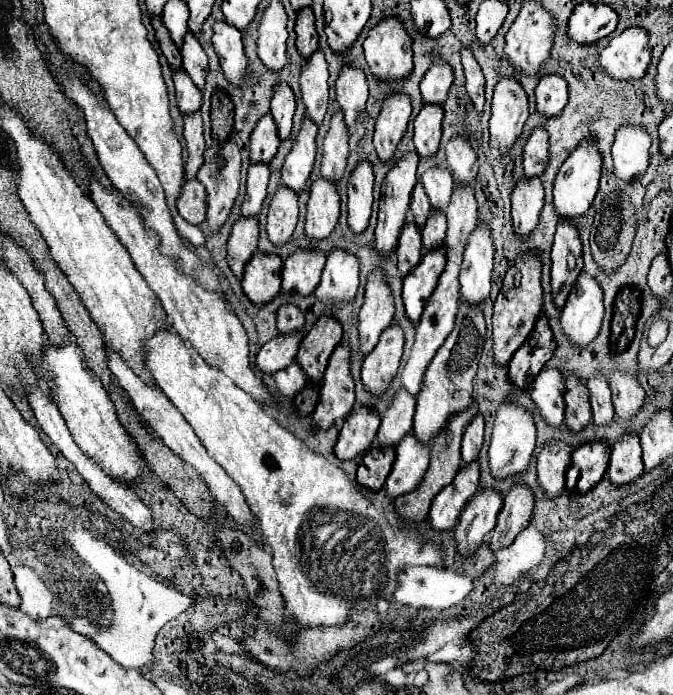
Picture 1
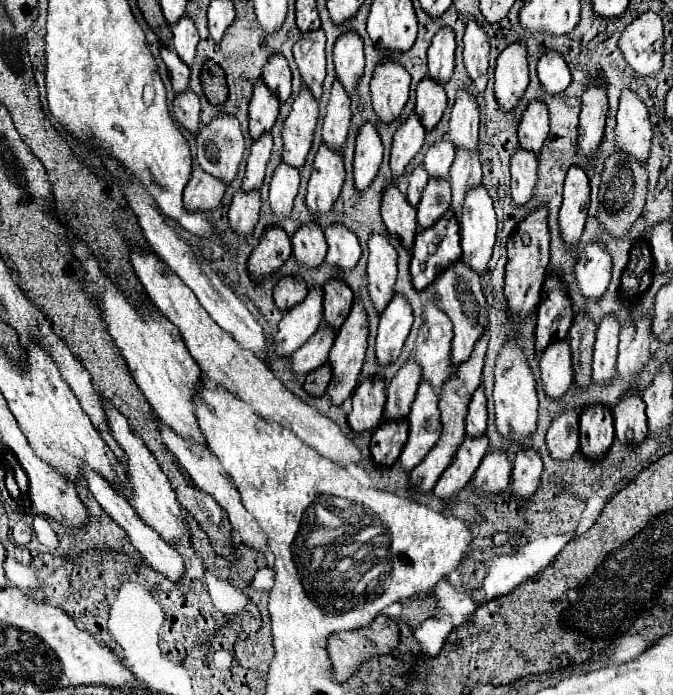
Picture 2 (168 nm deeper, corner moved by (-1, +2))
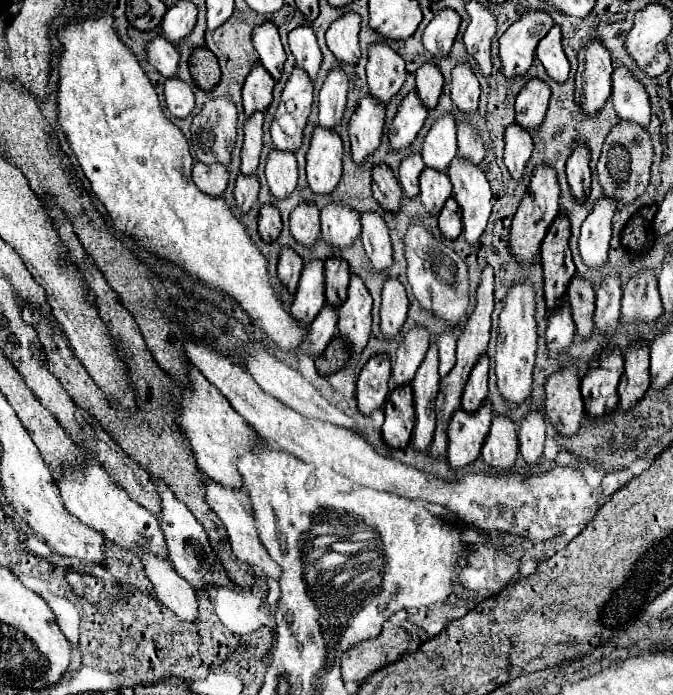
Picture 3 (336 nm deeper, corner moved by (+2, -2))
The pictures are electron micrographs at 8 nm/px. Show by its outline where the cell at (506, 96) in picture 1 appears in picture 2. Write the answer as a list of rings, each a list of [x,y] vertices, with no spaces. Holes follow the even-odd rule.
[[[510,44],[496,62],[494,94],[502,112],[512,112],[528,86],[528,62],[526,48],[522,44]]]

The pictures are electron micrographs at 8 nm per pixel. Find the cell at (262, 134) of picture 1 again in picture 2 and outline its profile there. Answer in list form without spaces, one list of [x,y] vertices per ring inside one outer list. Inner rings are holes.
[[[264,82],[254,86],[252,102],[250,102],[250,136],[252,140],[258,140],[258,136],[272,130],[276,118],[278,118],[278,98],[266,88]]]

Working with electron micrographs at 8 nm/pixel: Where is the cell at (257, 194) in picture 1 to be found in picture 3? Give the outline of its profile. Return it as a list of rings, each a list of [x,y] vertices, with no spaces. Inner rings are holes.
[[[255,112],[245,122],[245,142],[241,148],[241,172],[255,174],[263,146],[263,114]]]

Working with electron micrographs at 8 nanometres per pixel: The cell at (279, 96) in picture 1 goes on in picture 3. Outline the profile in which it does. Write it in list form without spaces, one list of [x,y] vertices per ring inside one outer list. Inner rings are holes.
[[[265,20],[259,28],[255,28],[255,32],[251,34],[253,46],[259,52],[259,60],[265,66],[265,70],[279,80],[281,70],[283,70],[283,62],[285,62],[285,50],[277,32],[277,26],[271,20]]]

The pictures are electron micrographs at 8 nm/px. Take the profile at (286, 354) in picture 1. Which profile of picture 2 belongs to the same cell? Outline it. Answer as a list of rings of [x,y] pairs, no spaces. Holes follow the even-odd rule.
[[[322,290],[308,292],[302,304],[284,314],[274,336],[274,354],[278,358],[290,358],[322,324]]]

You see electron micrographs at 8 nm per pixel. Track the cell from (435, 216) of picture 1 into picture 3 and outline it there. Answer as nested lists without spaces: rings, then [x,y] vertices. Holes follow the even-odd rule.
[[[425,168],[421,172],[421,198],[425,212],[439,214],[445,200],[451,196],[451,182],[445,172],[435,172],[435,168]]]

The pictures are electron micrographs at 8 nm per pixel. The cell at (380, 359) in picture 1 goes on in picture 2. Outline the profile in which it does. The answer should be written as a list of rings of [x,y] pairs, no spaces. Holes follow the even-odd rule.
[[[400,294],[390,300],[386,312],[380,316],[376,336],[376,358],[382,366],[396,362],[412,326],[412,308]]]

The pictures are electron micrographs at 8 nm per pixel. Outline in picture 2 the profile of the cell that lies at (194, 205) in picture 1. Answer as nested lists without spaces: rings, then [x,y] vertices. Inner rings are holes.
[[[194,166],[192,178],[188,180],[184,190],[184,206],[188,208],[188,212],[212,212],[220,204],[224,190],[226,184],[222,184],[222,180]]]

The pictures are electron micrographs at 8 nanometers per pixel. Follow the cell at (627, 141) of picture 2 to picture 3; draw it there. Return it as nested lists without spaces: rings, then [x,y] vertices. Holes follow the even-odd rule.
[[[625,66],[615,68],[611,76],[611,102],[619,118],[637,122],[643,128],[649,124],[649,94],[641,80],[637,80]]]

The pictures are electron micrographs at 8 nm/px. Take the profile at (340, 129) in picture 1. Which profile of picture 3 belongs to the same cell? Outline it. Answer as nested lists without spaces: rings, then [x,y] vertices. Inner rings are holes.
[[[333,68],[327,74],[319,90],[319,126],[333,130],[341,122],[345,110],[347,86],[349,78],[341,68]]]

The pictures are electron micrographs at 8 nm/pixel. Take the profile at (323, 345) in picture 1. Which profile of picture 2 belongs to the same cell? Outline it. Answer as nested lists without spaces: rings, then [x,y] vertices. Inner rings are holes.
[[[330,280],[324,286],[324,326],[338,330],[350,314],[352,304],[352,290],[340,280]]]

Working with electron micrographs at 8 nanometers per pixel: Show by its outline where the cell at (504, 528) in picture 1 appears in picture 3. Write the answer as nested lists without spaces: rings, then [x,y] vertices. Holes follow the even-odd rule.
[[[539,408],[539,412],[535,410],[527,412],[519,428],[519,454],[525,458],[529,466],[539,464],[539,458],[543,456],[543,442],[545,442],[545,414]]]

